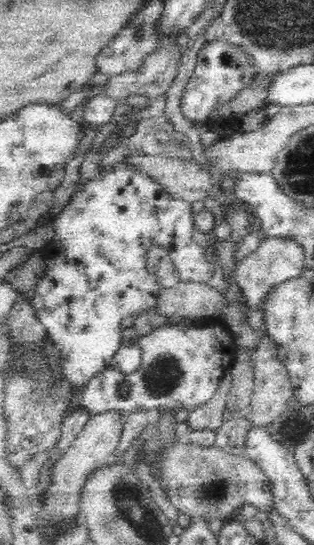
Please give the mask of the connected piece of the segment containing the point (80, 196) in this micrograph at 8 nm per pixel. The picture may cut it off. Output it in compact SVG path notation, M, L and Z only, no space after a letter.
M126 156L123 160L119 160L115 165L111 166L105 174L99 174L91 180L87 180L83 186L73 190L72 197L70 198L69 204L60 209L60 213L53 217L51 222L55 227L55 231L59 234L59 238L64 238L64 236L69 236L73 242L69 244L69 248L66 251L60 251L60 256L58 259L53 260L53 270L49 270L43 278L43 282L38 282L35 289L35 294L32 297L32 303L34 304L35 311L37 311L37 317L41 320L44 327L46 328L46 334L49 334L49 338L60 348L62 354L64 355L64 371L69 378L69 381L73 382L75 385L85 385L88 380L95 376L98 372L104 371L111 365L111 360L113 356L117 354L117 350L121 348L123 340L123 329L126 324L131 321L136 315L144 312L149 312L155 310L160 292L162 287L155 282L155 278L146 269L146 262L148 259L149 249L153 245L159 245L163 251L168 251L174 254L175 263L178 265L181 280L188 283L199 283L199 284L209 284L213 280L213 274L219 266L219 250L217 250L217 238L213 235L207 235L207 232L199 230L197 223L195 222L195 214L193 210L193 205L188 200L183 200L182 198L177 198L170 190L167 190L161 183L157 182L157 179L153 179L153 175L147 175L141 173L135 165L130 161L131 156Z

